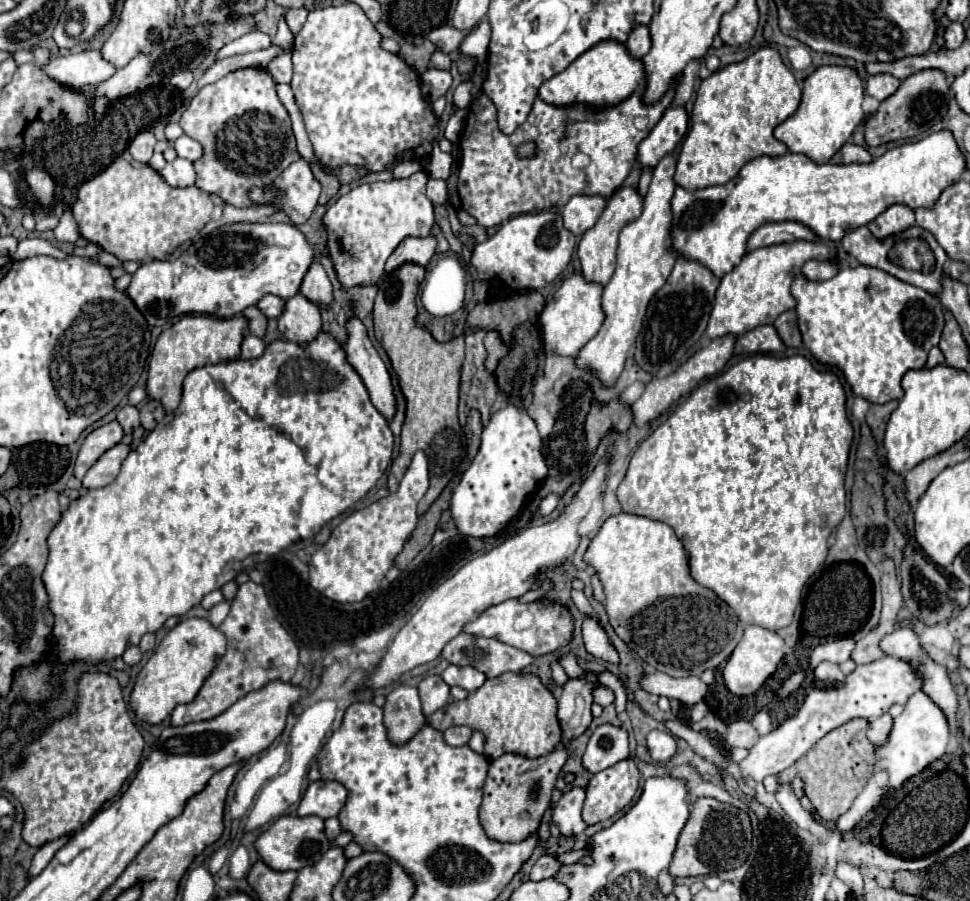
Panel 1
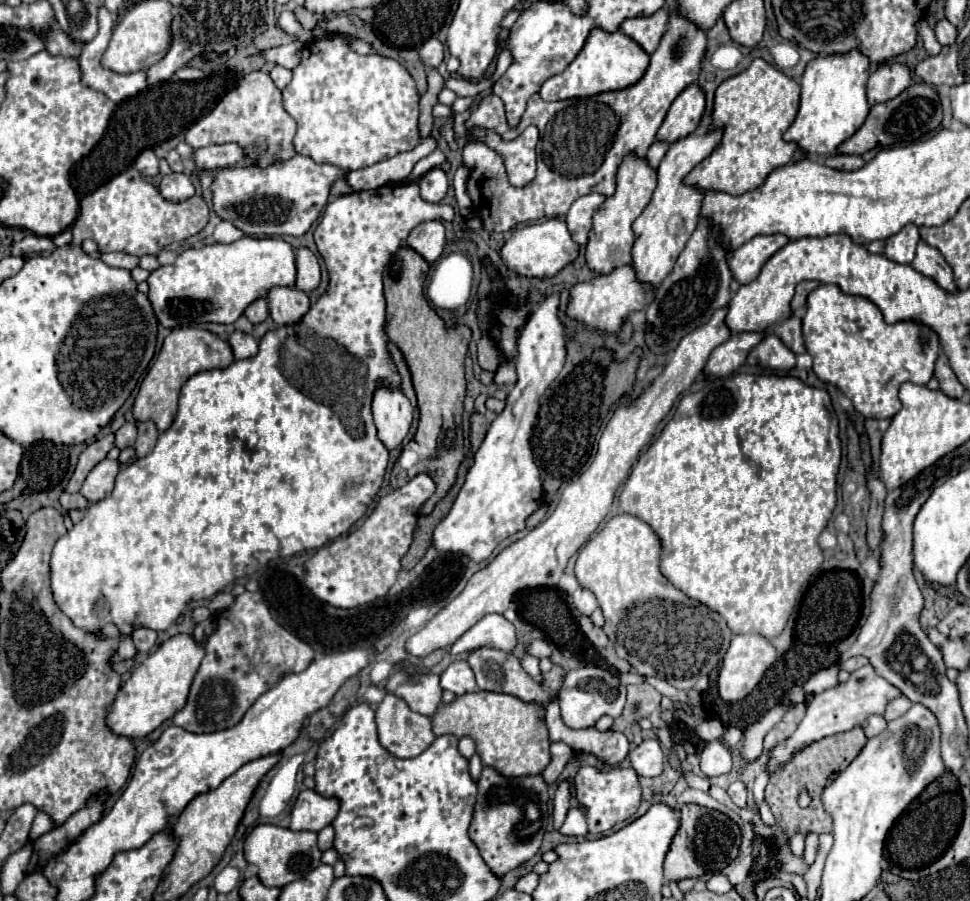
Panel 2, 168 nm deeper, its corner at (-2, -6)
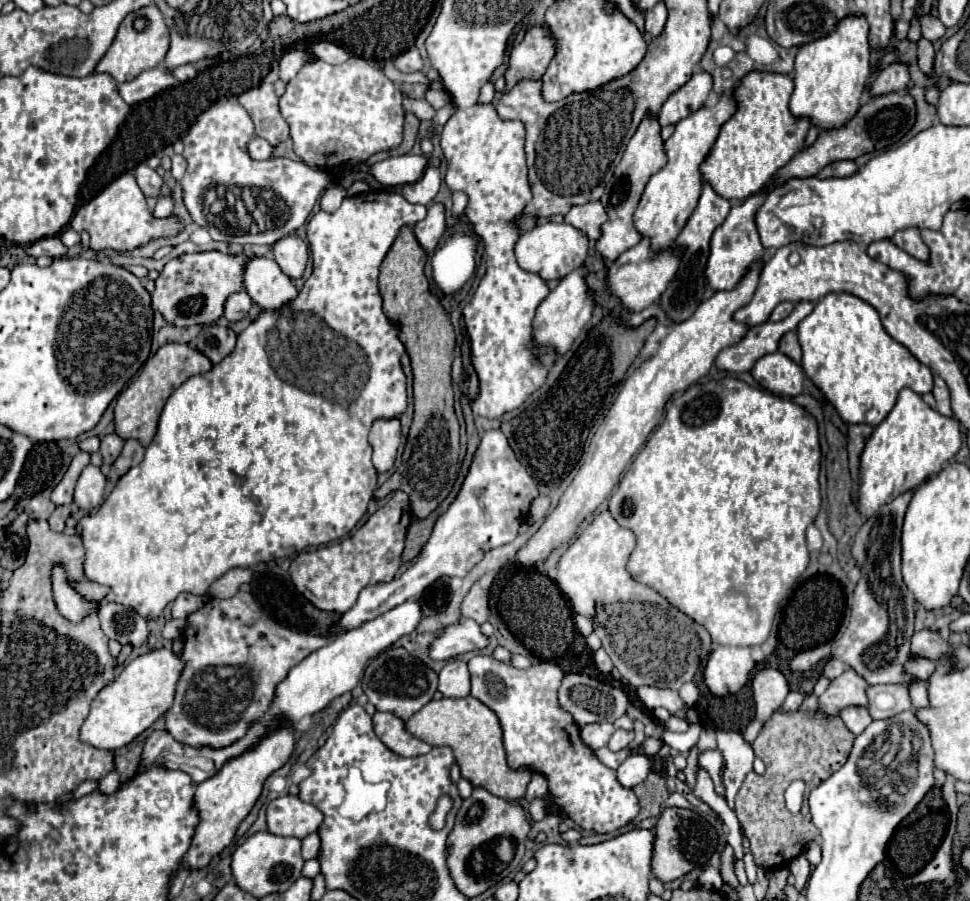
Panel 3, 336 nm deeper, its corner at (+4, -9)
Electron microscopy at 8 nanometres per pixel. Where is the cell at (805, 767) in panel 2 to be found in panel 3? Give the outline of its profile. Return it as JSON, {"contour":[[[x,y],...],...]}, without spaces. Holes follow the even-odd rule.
{"contour":[[[776,712],[760,730],[754,740],[754,750],[760,760],[766,764],[766,772],[758,776],[750,772],[736,796],[736,814],[740,824],[746,830],[746,836],[752,844],[752,854],[756,864],[766,868],[782,866],[784,862],[794,860],[808,842],[818,840],[818,828],[810,820],[808,804],[798,814],[792,814],[784,806],[784,790],[796,778],[806,782],[810,792],[832,776],[846,760],[854,742],[854,734],[842,724],[840,718],[824,720],[820,714],[810,716],[806,712]]]}

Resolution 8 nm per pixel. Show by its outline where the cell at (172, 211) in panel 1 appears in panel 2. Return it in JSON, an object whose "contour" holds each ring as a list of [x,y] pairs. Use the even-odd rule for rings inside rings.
{"contour":[[[130,167],[80,201],[80,215],[70,227],[74,233],[72,245],[80,247],[84,239],[94,239],[102,253],[122,251],[136,257],[148,253],[158,255],[166,245],[200,233],[208,223],[208,215],[210,209],[202,197],[194,195],[184,203],[170,203],[162,199],[150,181]]]}

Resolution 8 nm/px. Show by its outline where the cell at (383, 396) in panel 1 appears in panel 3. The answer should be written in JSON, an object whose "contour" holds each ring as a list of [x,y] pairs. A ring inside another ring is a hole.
{"contour":[[[382,418],[372,424],[370,430],[370,446],[374,448],[372,462],[378,472],[386,472],[392,468],[400,444],[400,418]]]}

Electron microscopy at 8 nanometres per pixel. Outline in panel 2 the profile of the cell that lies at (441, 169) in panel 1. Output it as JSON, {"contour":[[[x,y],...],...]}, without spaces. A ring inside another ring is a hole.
{"contour":[[[426,137],[416,145],[416,149],[412,149],[408,153],[398,153],[396,157],[376,163],[372,167],[350,171],[346,181],[350,183],[350,187],[354,187],[354,191],[376,189],[386,183],[400,183],[408,177],[408,173],[416,165],[416,161],[420,161],[422,157],[432,153],[432,149],[436,149],[436,141],[432,137]]]}

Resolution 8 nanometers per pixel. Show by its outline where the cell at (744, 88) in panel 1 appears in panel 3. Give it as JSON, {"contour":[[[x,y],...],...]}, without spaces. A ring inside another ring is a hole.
{"contour":[[[760,70],[748,72],[734,88],[736,112],[722,126],[710,154],[700,164],[702,178],[722,198],[744,200],[758,192],[802,148],[810,122],[798,120],[790,114],[788,102],[792,90],[794,82],[788,76]]]}

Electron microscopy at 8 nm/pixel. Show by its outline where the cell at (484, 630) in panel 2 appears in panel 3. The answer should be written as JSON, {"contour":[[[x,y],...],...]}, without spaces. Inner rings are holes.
{"contour":[[[464,620],[462,624],[452,624],[440,632],[440,636],[430,646],[432,660],[450,660],[454,656],[482,650],[490,644],[490,638],[482,634],[480,624],[474,620]]]}

